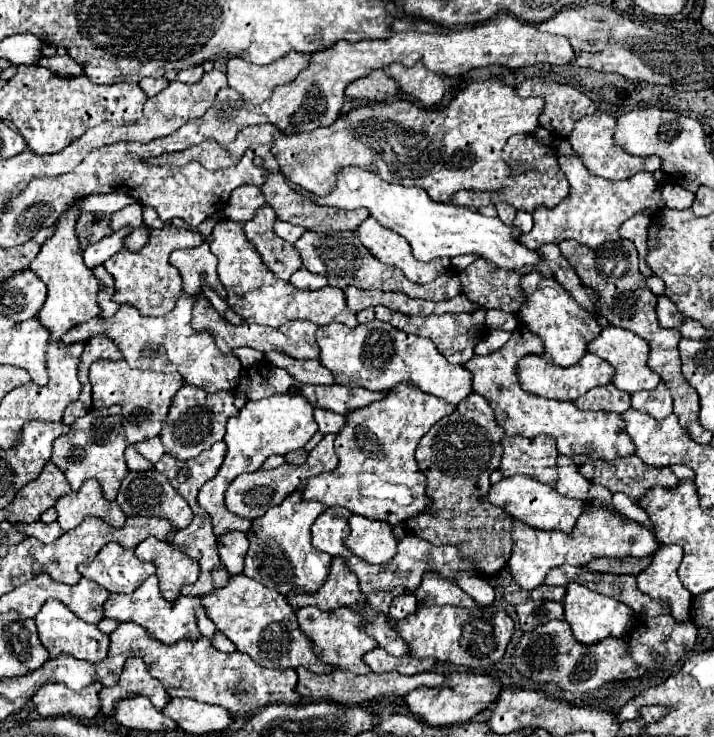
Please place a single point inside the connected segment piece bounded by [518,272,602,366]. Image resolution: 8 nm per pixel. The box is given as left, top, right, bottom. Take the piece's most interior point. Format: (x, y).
(566, 329)

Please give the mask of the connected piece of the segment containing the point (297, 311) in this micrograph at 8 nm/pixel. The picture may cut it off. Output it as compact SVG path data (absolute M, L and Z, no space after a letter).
M234 220L218 222L212 230L210 250L218 258L218 278L228 292L228 306L246 322L266 324L272 328L280 328L284 322L290 320L310 320L318 326L332 322L342 322L350 328L358 326L356 314L348 310L344 292L340 288L324 286L320 290L300 290L290 282L284 282L278 276L274 276L262 264L254 246L244 238L242 224L236 224Z

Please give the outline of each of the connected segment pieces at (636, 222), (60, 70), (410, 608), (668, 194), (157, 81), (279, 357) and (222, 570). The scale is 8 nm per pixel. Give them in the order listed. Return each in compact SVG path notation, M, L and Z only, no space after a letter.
M638 212L636 216L628 218L622 226L620 226L620 238L628 238L636 244L638 256L640 256L640 270L644 276L650 276L650 268L646 266L646 236L648 236L648 224L652 220L650 212Z
M68 54L66 56L52 56L52 58L40 58L38 62L40 66L48 68L50 72L58 74L58 76L64 76L64 78L70 78L70 76L82 76L84 70L80 64L76 64Z
M404 594L404 596L400 596L400 598L396 598L394 600L394 604L392 604L392 614L394 614L394 618L398 618L398 620L402 620L402 618L406 618L408 614L412 614L412 612L416 612L416 598L412 596L412 594Z
M666 184L662 188L662 202L666 204L666 208L684 210L684 208L692 206L692 200L694 200L694 194L676 184Z
M162 76L162 78L142 78L140 82L140 88L146 92L146 96L156 96L160 90L164 90L168 86L168 80Z
M278 351L265 354L265 360L272 366L286 370L292 378L304 384L334 384L336 382L332 374L326 372L326 368L320 364L320 360L296 360Z
M220 564L220 566L216 566L216 568L212 570L214 588L224 588L232 578L234 578L234 574L230 574L230 572L226 570L226 566L224 566L224 564Z

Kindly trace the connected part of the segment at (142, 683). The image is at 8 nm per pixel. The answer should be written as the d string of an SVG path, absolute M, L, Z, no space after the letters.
M132 658L132 660L126 660L118 684L112 688L100 690L100 704L102 704L100 710L104 716L114 716L116 702L120 702L122 698L138 696L138 694L150 698L156 710L162 710L164 704L168 704L170 700L166 688L160 686L160 680L148 676L148 666L144 664L144 660Z

